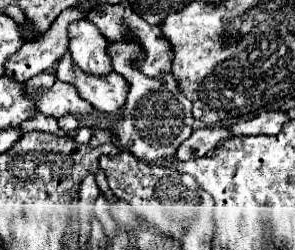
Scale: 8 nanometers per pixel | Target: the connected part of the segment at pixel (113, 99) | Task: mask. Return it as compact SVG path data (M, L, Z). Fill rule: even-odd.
M66 52L58 60L56 76L62 82L76 86L80 98L88 100L100 112L120 112L124 106L124 100L128 94L128 82L116 72L110 72L104 76L86 74L74 64L74 60L70 58L70 52Z

